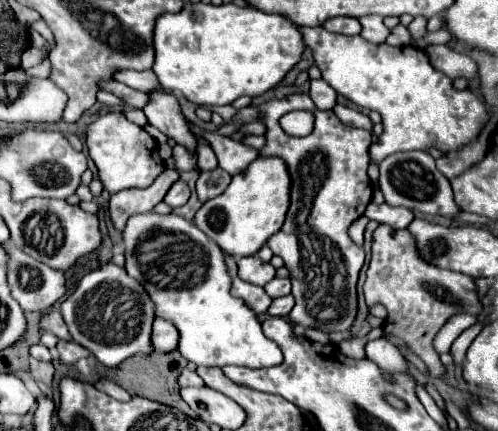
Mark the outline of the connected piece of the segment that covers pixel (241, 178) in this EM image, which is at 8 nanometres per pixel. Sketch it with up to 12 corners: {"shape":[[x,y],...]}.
{"shape":[[256,159],[194,221],[224,253],[254,255],[288,211],[282,159]]}

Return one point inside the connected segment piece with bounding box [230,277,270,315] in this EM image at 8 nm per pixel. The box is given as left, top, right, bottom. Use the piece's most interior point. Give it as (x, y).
(255, 297)

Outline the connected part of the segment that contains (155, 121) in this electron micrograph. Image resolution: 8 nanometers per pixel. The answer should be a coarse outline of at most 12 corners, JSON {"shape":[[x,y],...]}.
{"shape":[[148,93],[148,123],[178,145],[196,149],[176,95]]}

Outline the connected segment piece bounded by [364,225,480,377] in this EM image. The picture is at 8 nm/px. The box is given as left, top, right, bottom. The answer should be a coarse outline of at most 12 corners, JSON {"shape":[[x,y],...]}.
{"shape":[[378,225],[368,307],[432,377],[454,313],[480,313],[472,277],[430,265],[408,229]]}

